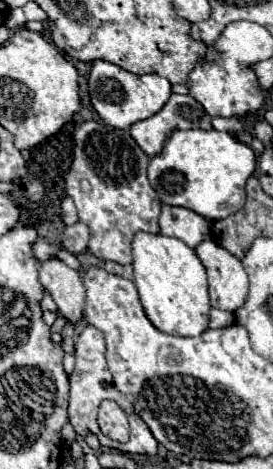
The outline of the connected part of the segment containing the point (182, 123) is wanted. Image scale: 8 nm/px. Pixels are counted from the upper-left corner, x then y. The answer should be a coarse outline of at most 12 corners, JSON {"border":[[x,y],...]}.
{"border":[[172,93],[152,117],[132,125],[154,157],[176,129],[210,131],[210,115],[190,95]]}

